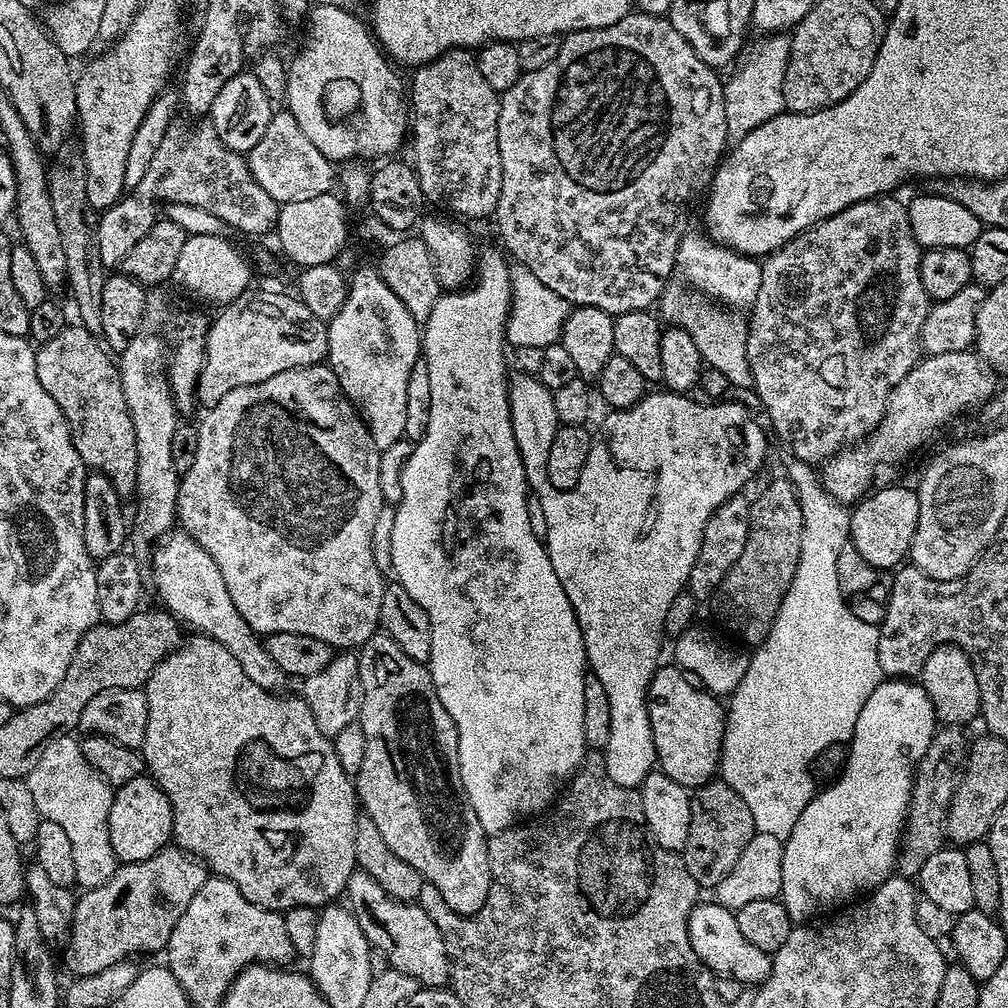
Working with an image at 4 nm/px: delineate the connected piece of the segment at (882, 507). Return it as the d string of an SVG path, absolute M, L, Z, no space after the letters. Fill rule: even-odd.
M911 487L878 488L869 491L851 509L848 534L850 543L856 547L858 554L862 554L862 558L866 558L866 562L870 562L870 566L892 570L903 565L911 553L914 530L918 530L918 498Z

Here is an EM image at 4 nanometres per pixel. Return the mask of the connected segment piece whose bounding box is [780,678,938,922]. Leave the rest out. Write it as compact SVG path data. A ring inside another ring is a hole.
M884 678L866 698L866 706L854 722L848 761L840 777L829 788L817 791L784 841L780 896L793 922L811 921L811 916L827 908L839 909L861 894L870 894L893 875L906 828L914 769L928 753L937 731L936 712L918 682Z

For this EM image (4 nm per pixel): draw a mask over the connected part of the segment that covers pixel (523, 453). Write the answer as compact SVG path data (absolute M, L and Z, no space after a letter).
M517 371L508 381L510 426L514 426L514 442L518 442L518 454L526 470L531 495L540 497L540 488L553 488L546 474L546 458L550 442L558 427L555 414L553 389L547 388L539 378L527 372Z

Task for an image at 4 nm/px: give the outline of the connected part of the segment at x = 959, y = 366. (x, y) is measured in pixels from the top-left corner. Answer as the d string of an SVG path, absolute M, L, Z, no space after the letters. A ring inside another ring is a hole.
M975 351L925 355L888 395L888 409L880 425L863 440L824 461L818 472L824 489L839 503L855 505L873 487L872 479L880 467L892 468L902 463L943 424L950 423L976 403L991 400L998 391L996 379L997 373Z

